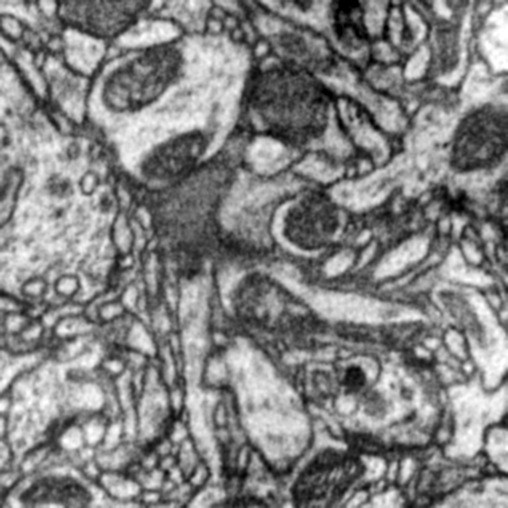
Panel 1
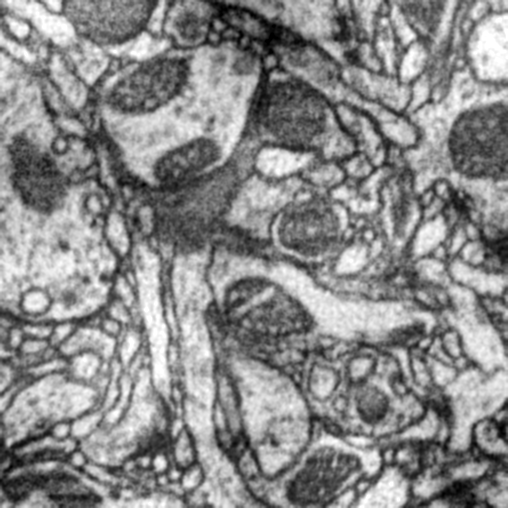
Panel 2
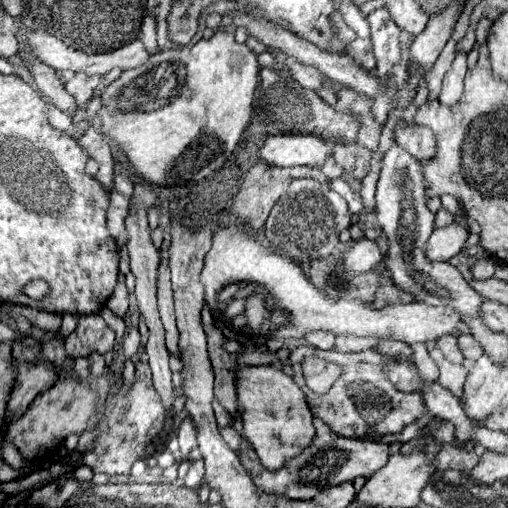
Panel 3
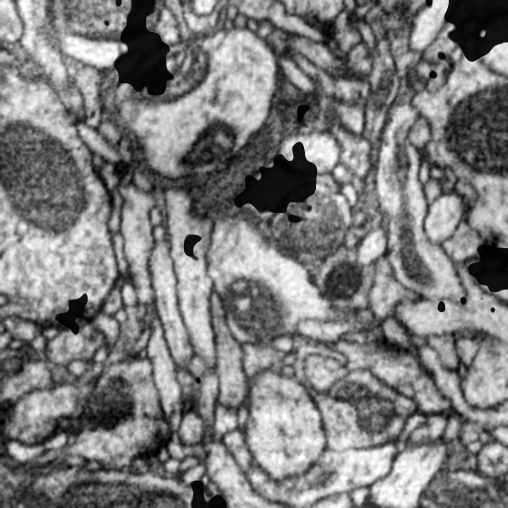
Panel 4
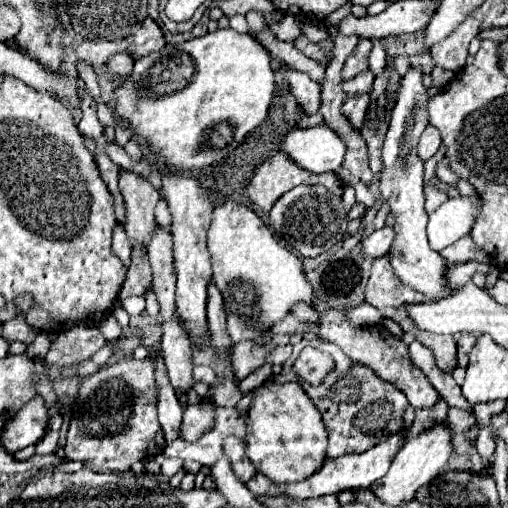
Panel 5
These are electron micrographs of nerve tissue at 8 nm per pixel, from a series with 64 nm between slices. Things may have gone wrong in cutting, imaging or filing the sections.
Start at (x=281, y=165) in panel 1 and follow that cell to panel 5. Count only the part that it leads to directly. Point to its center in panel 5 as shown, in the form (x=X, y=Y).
(x=320, y=150)

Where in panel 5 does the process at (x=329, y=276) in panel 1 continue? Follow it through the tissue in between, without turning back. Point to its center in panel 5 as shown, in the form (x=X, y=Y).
(x=378, y=245)

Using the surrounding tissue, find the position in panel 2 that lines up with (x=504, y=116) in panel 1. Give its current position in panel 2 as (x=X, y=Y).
(x=499, y=122)

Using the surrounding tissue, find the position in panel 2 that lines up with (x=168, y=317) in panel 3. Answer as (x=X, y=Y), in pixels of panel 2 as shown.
(x=173, y=319)

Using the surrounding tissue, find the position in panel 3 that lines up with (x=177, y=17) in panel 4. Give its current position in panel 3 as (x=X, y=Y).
(x=157, y=30)

